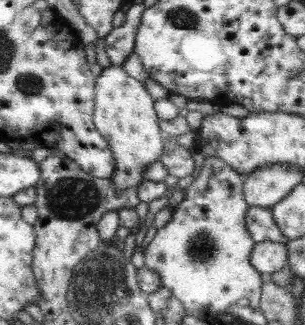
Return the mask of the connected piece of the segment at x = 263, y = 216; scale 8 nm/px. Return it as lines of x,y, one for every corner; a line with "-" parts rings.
261,206
249,207
247,214
245,214
245,228
249,230
251,238
256,243
265,240
285,244
289,242
289,239
285,238
281,230
279,230
269,208

